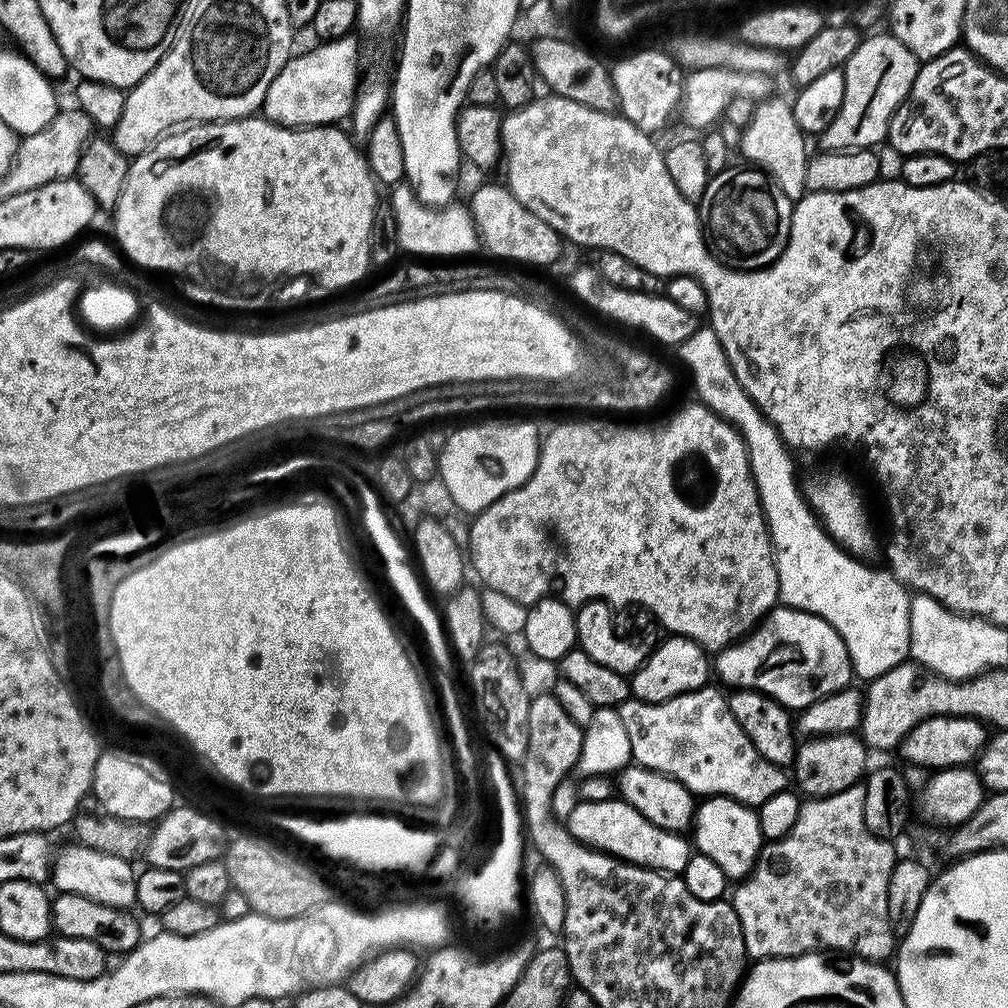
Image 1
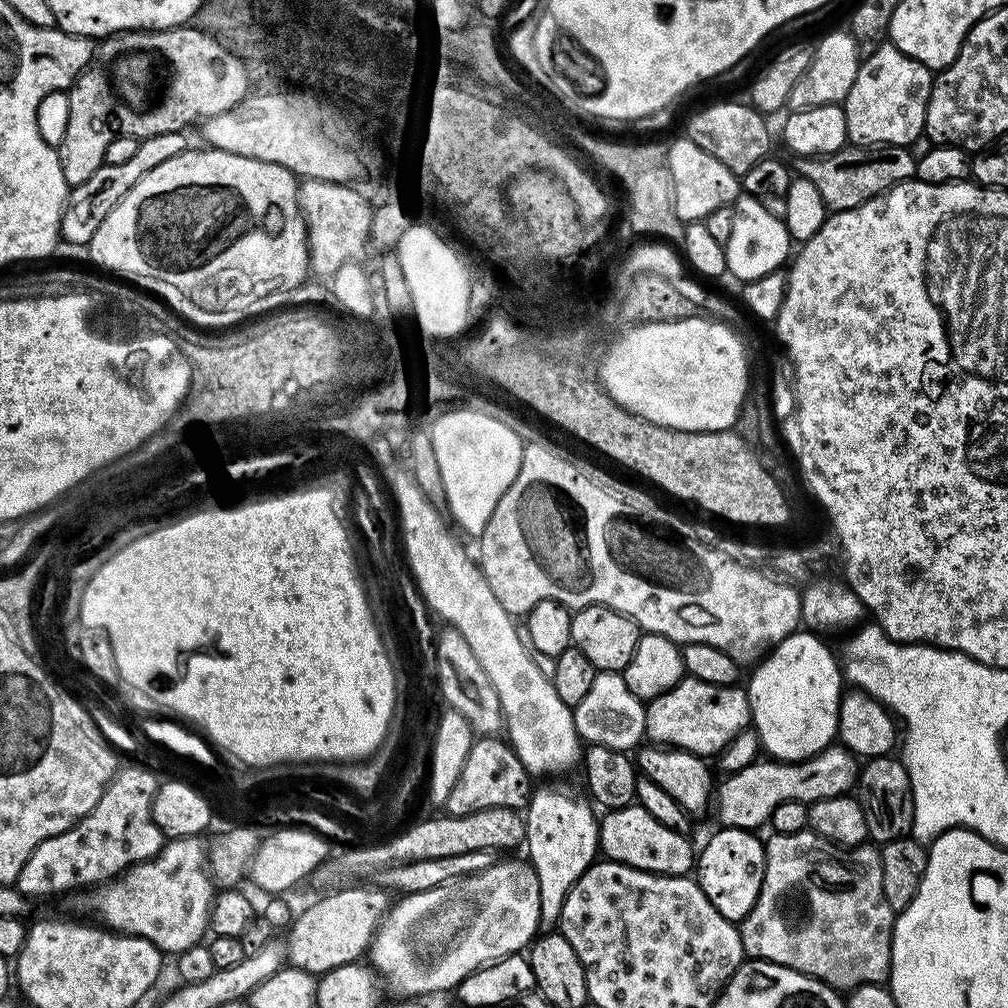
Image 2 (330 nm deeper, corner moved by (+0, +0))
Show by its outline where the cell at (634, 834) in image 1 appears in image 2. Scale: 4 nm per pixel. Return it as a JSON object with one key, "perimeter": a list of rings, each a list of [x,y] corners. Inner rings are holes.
{"perimeter":[[[633,802],[625,808],[613,808],[599,817],[600,852],[607,859],[619,860],[638,870],[663,872],[665,876],[686,876],[694,868],[694,848],[689,837],[675,832],[670,826],[664,826],[650,814]]]}

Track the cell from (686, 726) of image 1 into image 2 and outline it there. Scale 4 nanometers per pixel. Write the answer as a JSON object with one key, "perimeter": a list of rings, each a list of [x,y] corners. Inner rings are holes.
{"perimeter":[[[691,678],[681,680],[668,692],[647,701],[646,709],[645,733],[649,741],[693,752],[701,758],[719,754],[743,728],[749,727],[752,718],[748,693],[743,687]]]}

